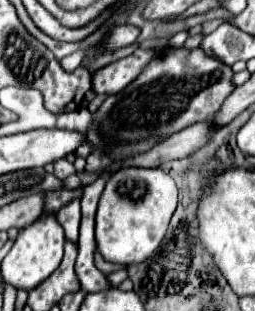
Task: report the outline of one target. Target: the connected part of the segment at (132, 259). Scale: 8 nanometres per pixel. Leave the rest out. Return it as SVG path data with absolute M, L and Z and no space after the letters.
M161 168L119 170L107 178L95 218L97 250L107 262L131 266L145 262L161 244L177 208L177 186Z

